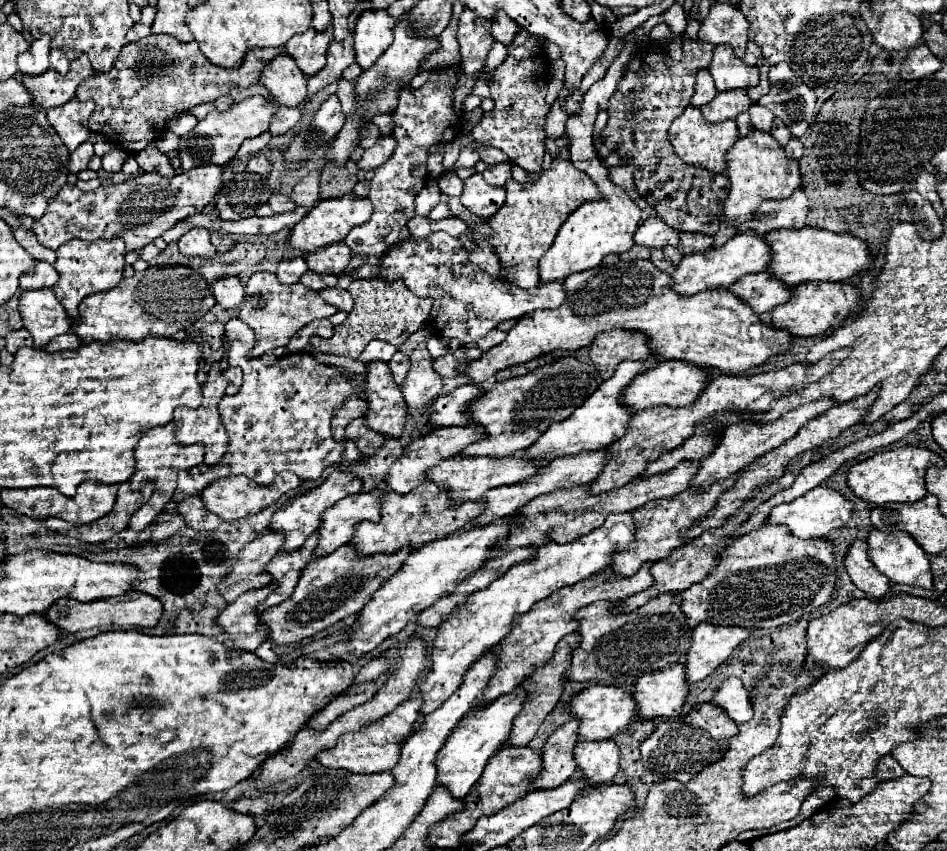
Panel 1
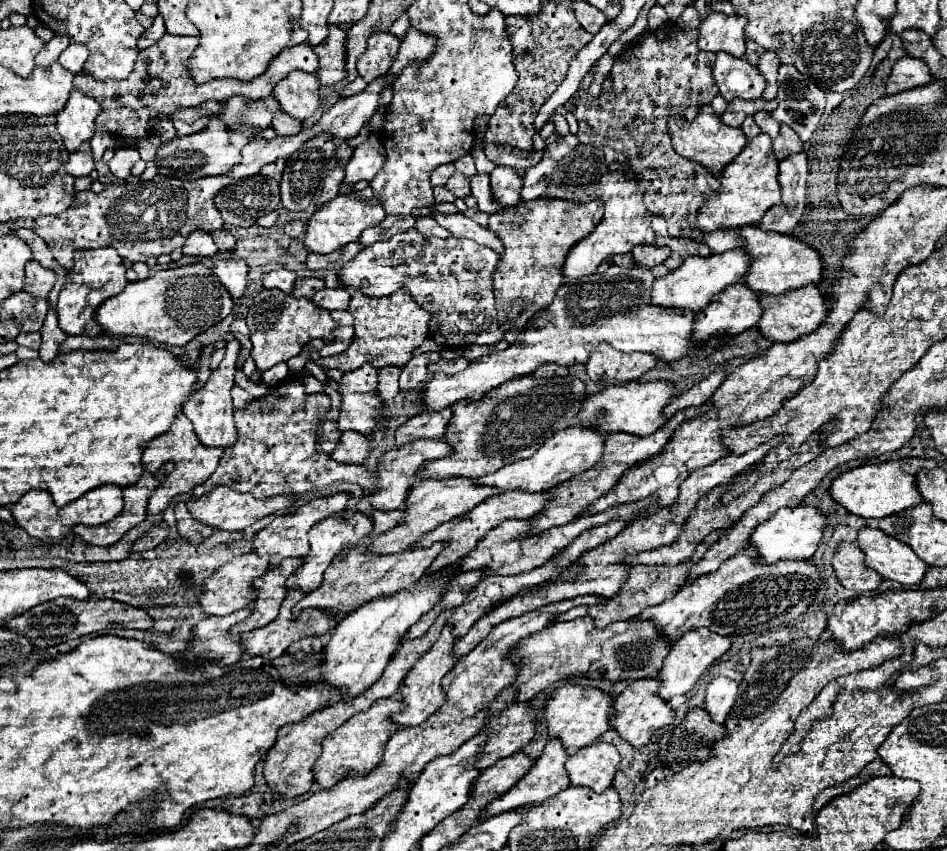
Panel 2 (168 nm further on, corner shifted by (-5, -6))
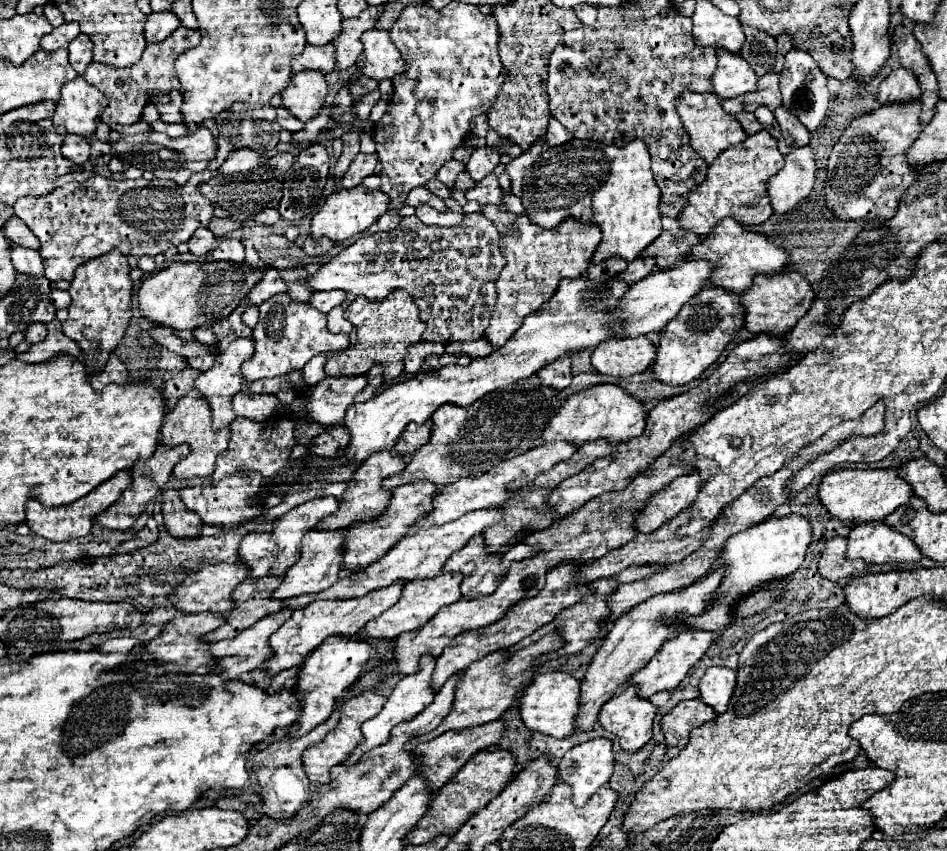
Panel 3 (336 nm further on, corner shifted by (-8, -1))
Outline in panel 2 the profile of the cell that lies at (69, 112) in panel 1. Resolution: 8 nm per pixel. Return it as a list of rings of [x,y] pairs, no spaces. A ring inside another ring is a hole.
[[[77,90],[71,92],[69,104],[65,104],[65,110],[57,114],[57,124],[55,124],[69,152],[77,152],[81,144],[93,138],[95,118],[99,116],[99,112],[101,106],[97,104],[97,100]]]

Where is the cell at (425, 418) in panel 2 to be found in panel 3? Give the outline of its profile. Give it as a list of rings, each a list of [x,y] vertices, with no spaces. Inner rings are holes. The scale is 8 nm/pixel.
[[[410,423],[406,429],[404,429],[404,435],[398,439],[394,451],[398,455],[412,455],[416,453],[416,449],[424,443],[428,443],[428,435],[430,435],[430,429],[432,429],[432,423],[424,423],[424,425],[416,425],[416,423]]]

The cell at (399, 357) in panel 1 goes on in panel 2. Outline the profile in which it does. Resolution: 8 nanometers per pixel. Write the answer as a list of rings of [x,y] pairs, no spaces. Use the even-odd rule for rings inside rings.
[[[385,366],[379,370],[379,396],[381,400],[393,400],[399,396],[399,366]]]

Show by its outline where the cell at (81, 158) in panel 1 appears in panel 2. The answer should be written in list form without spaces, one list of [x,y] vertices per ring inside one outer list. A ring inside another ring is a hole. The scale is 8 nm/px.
[[[83,144],[79,148],[79,152],[73,152],[69,162],[67,162],[67,172],[71,176],[89,176],[89,172],[95,168],[93,164],[93,158],[91,158],[91,148],[89,144]]]

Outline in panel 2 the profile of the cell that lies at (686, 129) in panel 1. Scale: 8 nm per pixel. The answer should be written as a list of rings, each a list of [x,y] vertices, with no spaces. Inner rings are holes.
[[[701,106],[695,116],[695,120],[687,126],[683,126],[680,117],[684,110],[676,108],[671,110],[671,116],[668,123],[669,130],[672,134],[673,148],[683,156],[689,158],[693,162],[699,162],[701,166],[705,166],[711,174],[719,176],[721,170],[725,170],[725,166],[743,150],[743,146],[747,144],[747,138],[743,134],[741,128],[731,128],[721,124],[719,116],[713,112],[711,106]]]

